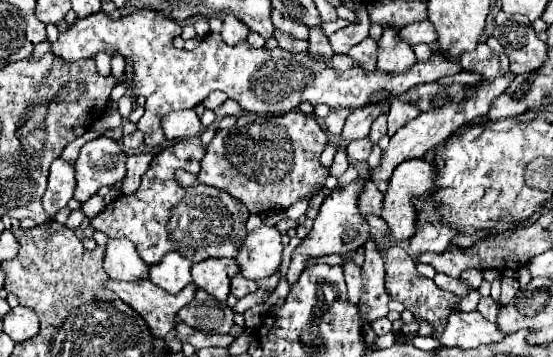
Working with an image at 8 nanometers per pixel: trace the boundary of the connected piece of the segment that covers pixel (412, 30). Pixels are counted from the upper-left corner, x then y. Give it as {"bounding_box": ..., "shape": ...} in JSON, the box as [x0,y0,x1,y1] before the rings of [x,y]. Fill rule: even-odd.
{"bounding_box":[400,20,436,46],"shape":[[[428,20],[404,26],[400,36],[410,46],[416,46],[416,44],[422,44],[422,42],[426,42],[426,44],[434,44],[436,42],[436,30],[434,30],[432,22],[428,22]]]}

